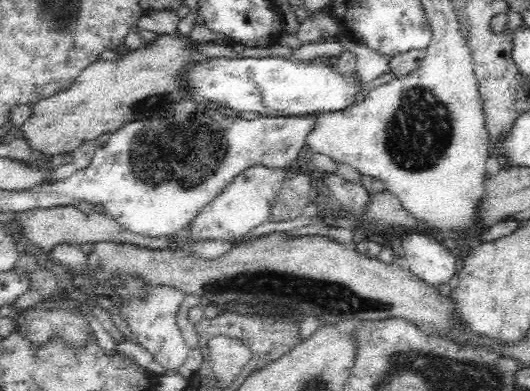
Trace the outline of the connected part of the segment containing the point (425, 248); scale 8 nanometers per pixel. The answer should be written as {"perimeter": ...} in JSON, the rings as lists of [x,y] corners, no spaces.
{"perimeter":[[[418,231],[402,235],[406,268],[432,288],[448,285],[458,271],[456,258],[434,236]]]}

